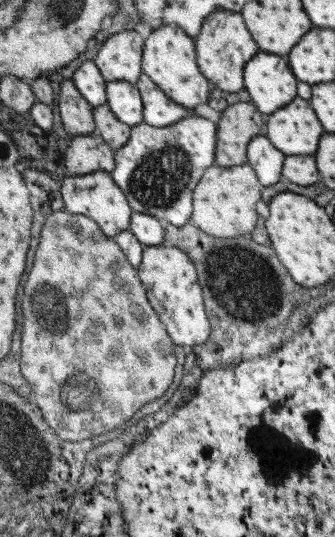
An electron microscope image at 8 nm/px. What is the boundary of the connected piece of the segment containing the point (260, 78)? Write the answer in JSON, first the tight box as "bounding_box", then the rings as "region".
{"bounding_box":[244,52,297,116],"region":[[[259,52],[245,66],[244,88],[247,93],[251,94],[251,101],[255,103],[257,110],[265,116],[269,116],[279,108],[283,108],[285,104],[289,104],[297,96],[297,78],[293,76],[293,72],[289,68],[287,58],[273,56],[267,52]]]}

